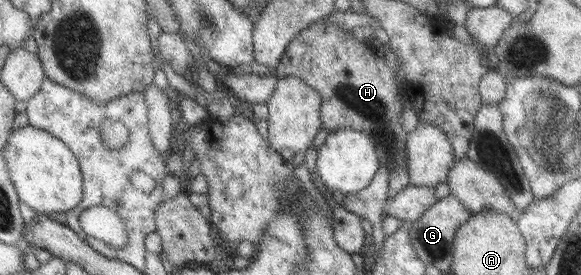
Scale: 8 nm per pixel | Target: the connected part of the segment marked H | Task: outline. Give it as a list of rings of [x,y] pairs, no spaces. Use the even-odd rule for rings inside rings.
[[[325,17],[311,23],[288,42],[280,60],[274,66],[274,73],[277,78],[296,76],[320,95],[319,119],[321,128],[326,128],[329,132],[356,130],[374,142],[378,167],[384,166],[388,172],[387,198],[392,198],[402,188],[410,185],[408,167],[406,167],[406,151],[404,151],[407,133],[400,126],[402,104],[401,100],[398,99],[400,95],[396,89],[398,84],[394,83],[394,75],[392,75],[390,67],[380,57],[372,53],[372,50],[364,45],[364,42],[360,43],[350,32],[331,24],[330,18]]]

